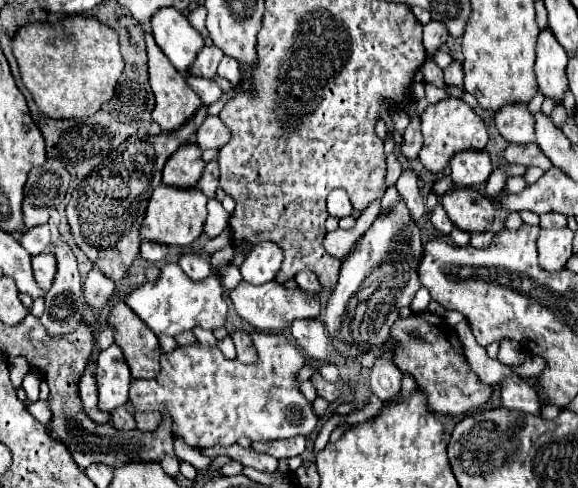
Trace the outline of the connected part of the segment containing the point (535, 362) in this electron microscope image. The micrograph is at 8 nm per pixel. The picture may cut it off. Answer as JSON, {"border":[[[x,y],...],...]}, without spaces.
{"border":[[[527,357],[527,361],[523,361],[523,365],[513,365],[511,367],[519,377],[537,377],[537,373],[541,373],[541,369],[545,369],[545,363],[541,357]]]}

